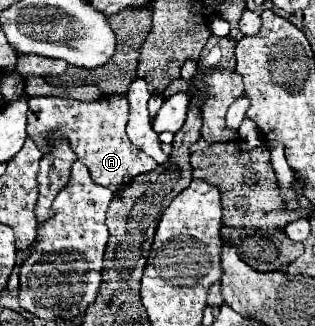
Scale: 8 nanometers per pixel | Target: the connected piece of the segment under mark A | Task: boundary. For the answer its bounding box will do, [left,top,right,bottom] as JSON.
[28,95,158,195]

